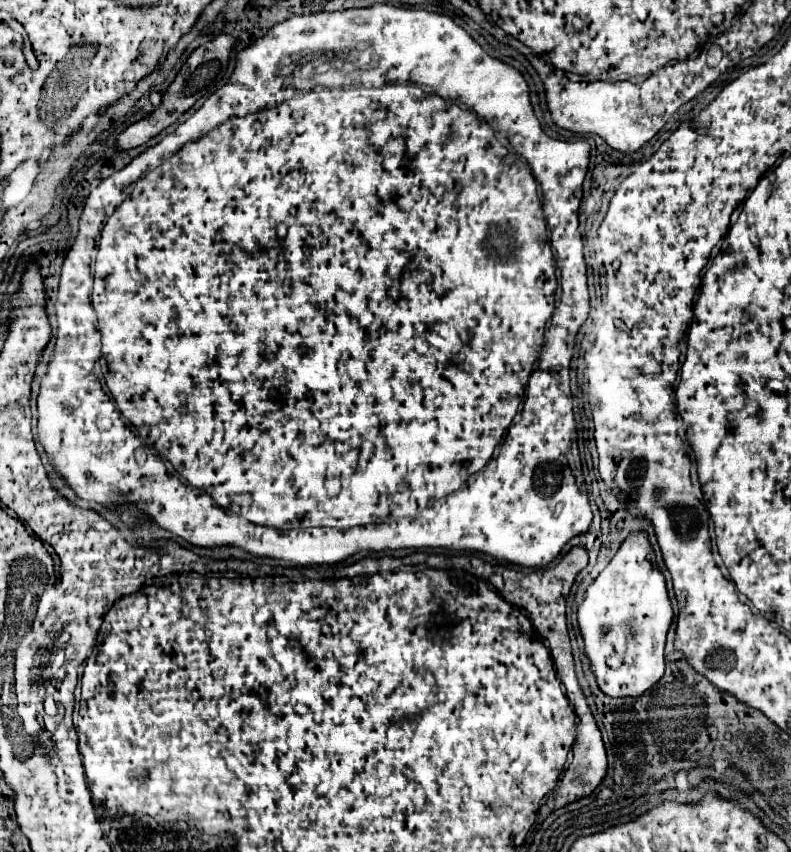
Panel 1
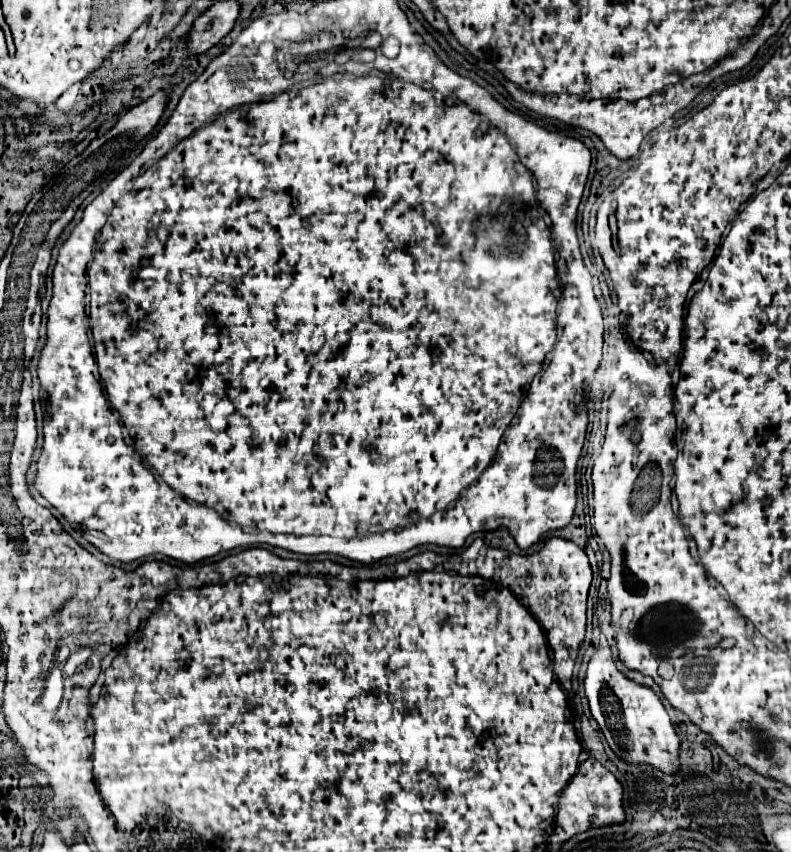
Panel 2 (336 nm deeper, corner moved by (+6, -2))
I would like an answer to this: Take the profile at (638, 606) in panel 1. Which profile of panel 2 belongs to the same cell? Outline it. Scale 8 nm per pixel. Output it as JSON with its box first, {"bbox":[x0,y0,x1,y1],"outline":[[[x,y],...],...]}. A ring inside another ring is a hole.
{"bbox":[584,647,682,775],"outline":[[[610,647],[596,649],[594,657],[588,663],[584,687],[590,701],[592,717],[600,725],[600,731],[604,733],[610,749],[618,755],[618,759],[630,765],[648,763],[668,775],[678,773],[682,741],[676,735],[664,705],[652,689],[636,685],[616,669]]]}

